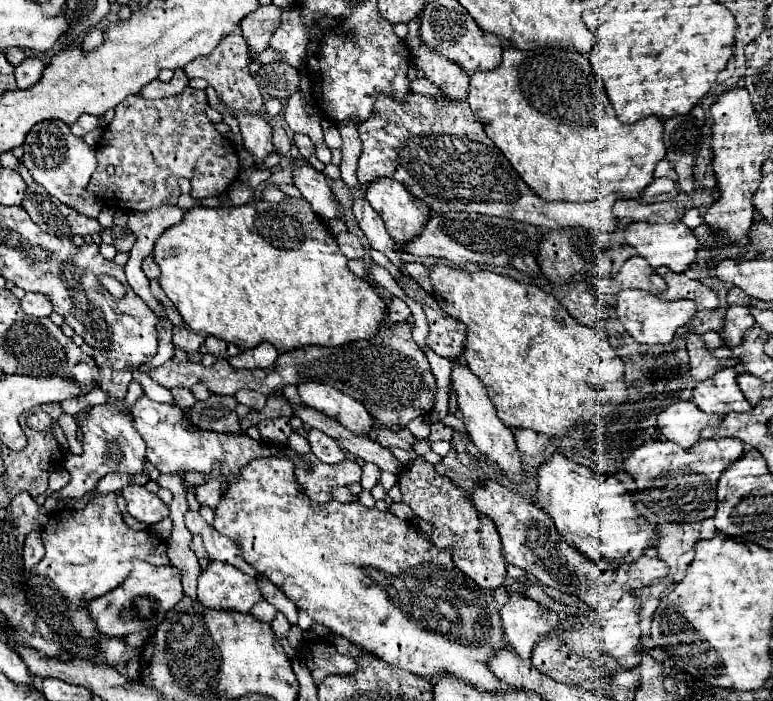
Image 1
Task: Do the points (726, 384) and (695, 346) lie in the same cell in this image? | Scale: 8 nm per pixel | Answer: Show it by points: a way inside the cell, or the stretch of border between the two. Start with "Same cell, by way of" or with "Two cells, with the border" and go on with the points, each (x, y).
Two cells, with the border (697, 381), (702, 381), (711, 378), (712, 376), (714, 376), (716, 372), (722, 370), (722, 368), (737, 368)

